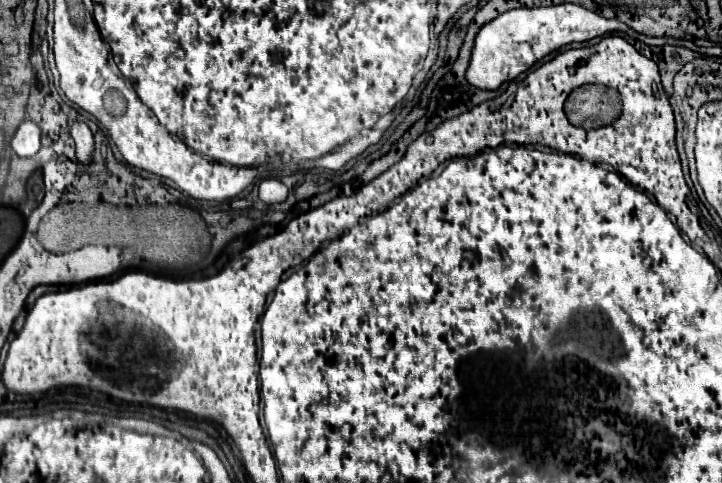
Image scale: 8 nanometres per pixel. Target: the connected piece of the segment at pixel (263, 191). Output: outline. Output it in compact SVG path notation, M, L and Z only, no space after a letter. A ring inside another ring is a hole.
M264 180L260 184L260 200L264 204L278 204L284 202L288 196L288 188L278 180Z

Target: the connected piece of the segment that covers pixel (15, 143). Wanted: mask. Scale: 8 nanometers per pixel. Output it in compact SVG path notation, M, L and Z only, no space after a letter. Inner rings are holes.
M24 120L12 138L12 150L18 156L34 156L40 150L40 128L32 120Z

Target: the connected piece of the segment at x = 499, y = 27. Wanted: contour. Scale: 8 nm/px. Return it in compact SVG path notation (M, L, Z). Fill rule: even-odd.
M576 4L508 10L478 32L466 76L468 82L476 88L498 90L502 82L514 80L520 72L526 72L534 62L542 60L546 54L558 50L560 46L572 42L586 42L616 31L634 35L634 30L625 24L602 18Z

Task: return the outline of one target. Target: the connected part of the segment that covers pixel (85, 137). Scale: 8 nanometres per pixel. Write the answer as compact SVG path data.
M74 122L70 126L70 134L76 142L76 156L78 156L78 162L84 166L84 164L90 164L92 160L92 150L94 150L94 138L92 138L92 132L90 128L84 124L84 122Z

